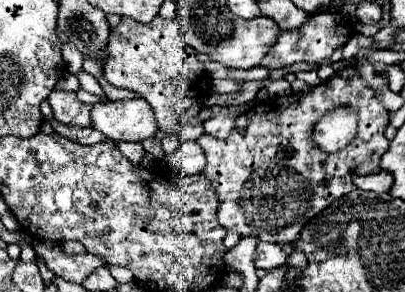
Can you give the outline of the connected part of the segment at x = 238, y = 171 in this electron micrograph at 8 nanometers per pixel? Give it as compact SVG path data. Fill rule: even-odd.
M355 66L337 72L309 92L290 95L251 106L237 118L237 126L227 140L217 140L211 134L203 134L197 140L207 156L207 166L201 174L215 186L219 198L219 224L229 232L241 234L241 238L253 236L283 248L291 248L305 224L319 212L355 190L353 176L379 172L381 154L389 148L389 140L383 134L389 124L389 112L377 102L373 90L361 82ZM329 90L333 90L333 96L329 96ZM339 102L357 114L357 136L345 148L325 154L311 140L311 132Z

